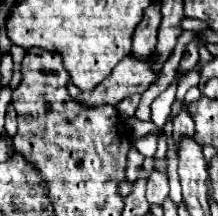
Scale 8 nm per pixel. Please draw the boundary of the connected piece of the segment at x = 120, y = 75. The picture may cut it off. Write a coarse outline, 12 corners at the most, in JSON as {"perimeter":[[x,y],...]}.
{"perimeter":[[128,55],[96,89],[84,105],[118,105],[156,79],[152,57]]}

